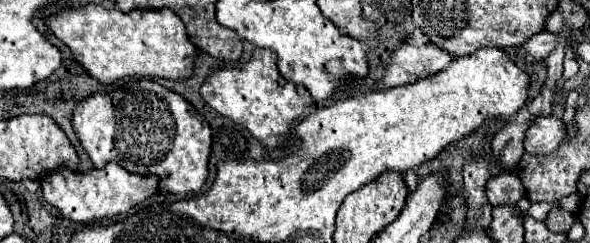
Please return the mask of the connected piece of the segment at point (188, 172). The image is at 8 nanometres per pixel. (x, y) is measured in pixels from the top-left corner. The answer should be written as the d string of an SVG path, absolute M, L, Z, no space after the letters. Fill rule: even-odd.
M131 80L107 94L93 94L85 98L73 112L73 130L81 146L91 156L95 168L103 168L109 162L117 162L127 172L155 174L161 178L163 194L195 194L203 188L209 176L209 154L211 154L211 130L209 122L197 112L189 110L189 102L177 92L163 88L155 80Z

